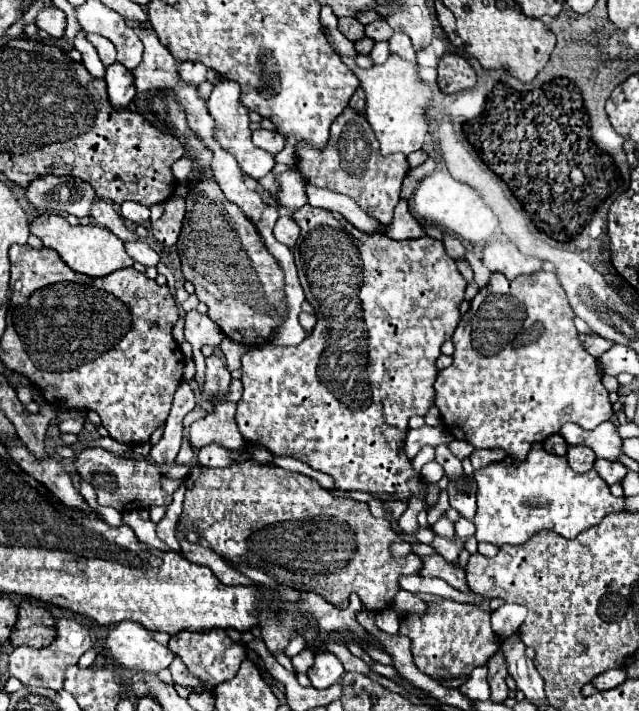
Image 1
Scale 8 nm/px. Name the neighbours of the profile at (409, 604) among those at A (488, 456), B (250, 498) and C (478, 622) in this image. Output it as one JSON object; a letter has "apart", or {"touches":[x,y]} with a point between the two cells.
{"A":"apart","B":{"touches":[392,598]},"C":{"touches":[416,613]}}

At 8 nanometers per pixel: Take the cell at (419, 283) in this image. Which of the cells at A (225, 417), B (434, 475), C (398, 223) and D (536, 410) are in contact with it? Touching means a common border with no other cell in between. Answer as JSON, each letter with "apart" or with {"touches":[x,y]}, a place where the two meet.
{"A":{"touches":[237,426]},"B":{"touches":[423,478]},"C":{"touches":[403,238]},"D":{"touches":[433,387]}}

